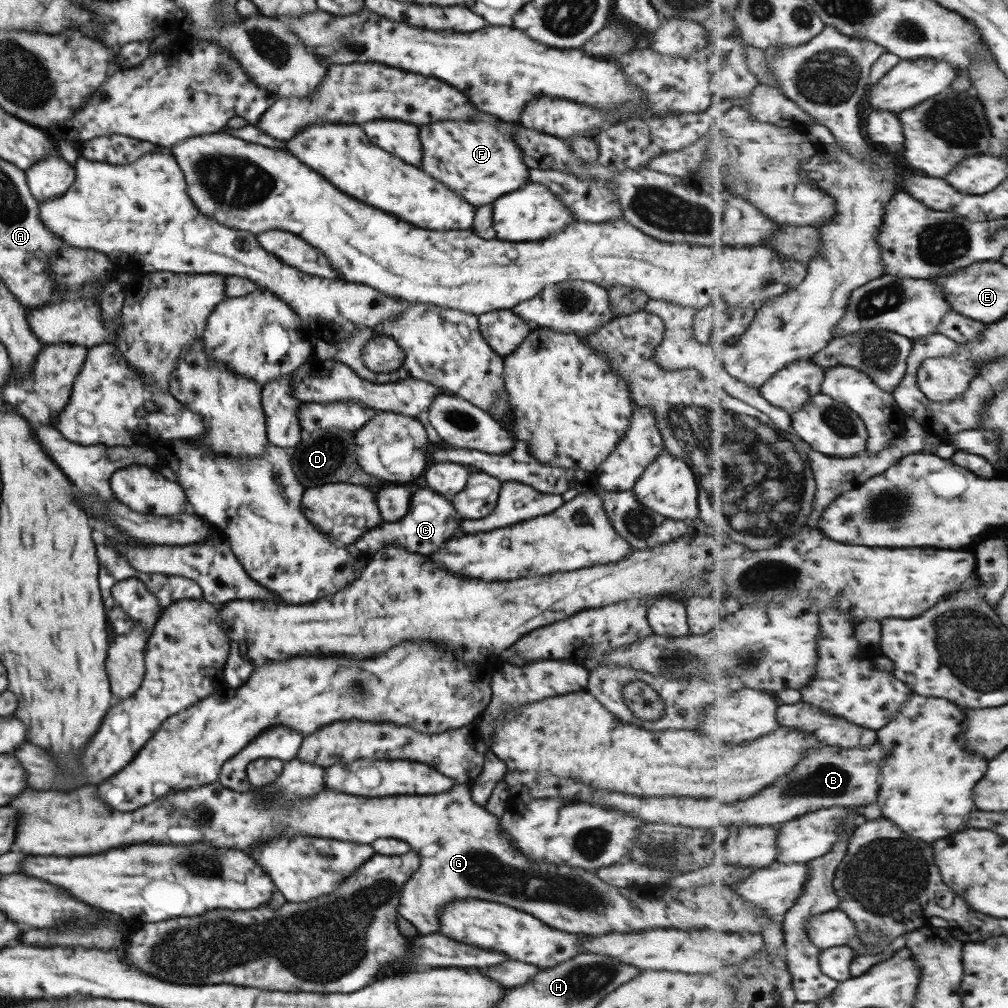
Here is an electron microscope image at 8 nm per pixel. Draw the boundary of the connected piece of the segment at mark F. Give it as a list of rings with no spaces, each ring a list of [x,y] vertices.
[[[479,113],[473,118],[462,120],[440,120],[425,125],[419,125],[418,137],[421,143],[422,157],[419,169],[431,178],[437,179],[443,186],[459,194],[465,202],[471,206],[483,206],[491,204],[493,200],[513,192],[517,188],[525,185],[529,168],[525,166],[520,155],[520,148],[512,139],[515,122],[497,119],[489,113]]]

